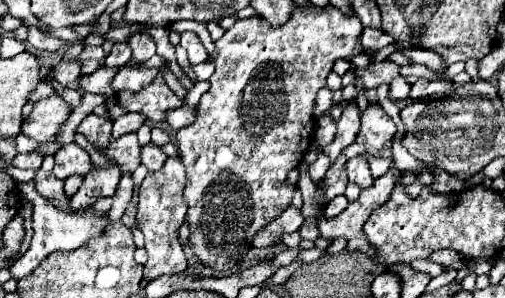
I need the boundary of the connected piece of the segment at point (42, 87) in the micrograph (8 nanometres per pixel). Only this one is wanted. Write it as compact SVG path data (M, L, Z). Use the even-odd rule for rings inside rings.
M39 83L39 85L35 87L35 91L31 91L31 95L29 95L29 101L31 101L31 103L37 103L39 99L43 99L43 97L49 97L51 93L55 93L55 89L53 89L51 85L47 85L47 83Z

